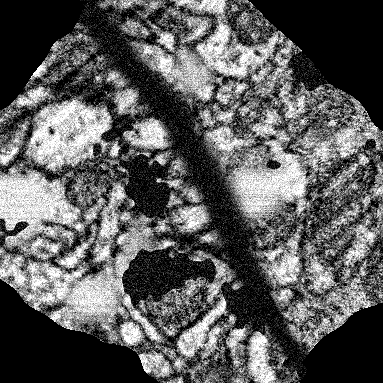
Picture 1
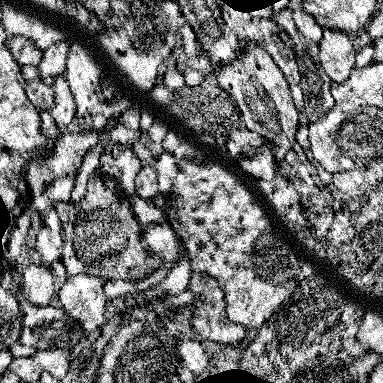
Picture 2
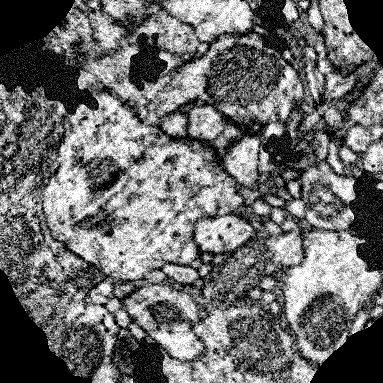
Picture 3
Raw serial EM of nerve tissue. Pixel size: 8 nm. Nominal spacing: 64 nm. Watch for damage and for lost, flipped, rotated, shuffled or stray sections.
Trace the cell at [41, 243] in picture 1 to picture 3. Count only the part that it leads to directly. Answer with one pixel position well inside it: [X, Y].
[357, 138]

